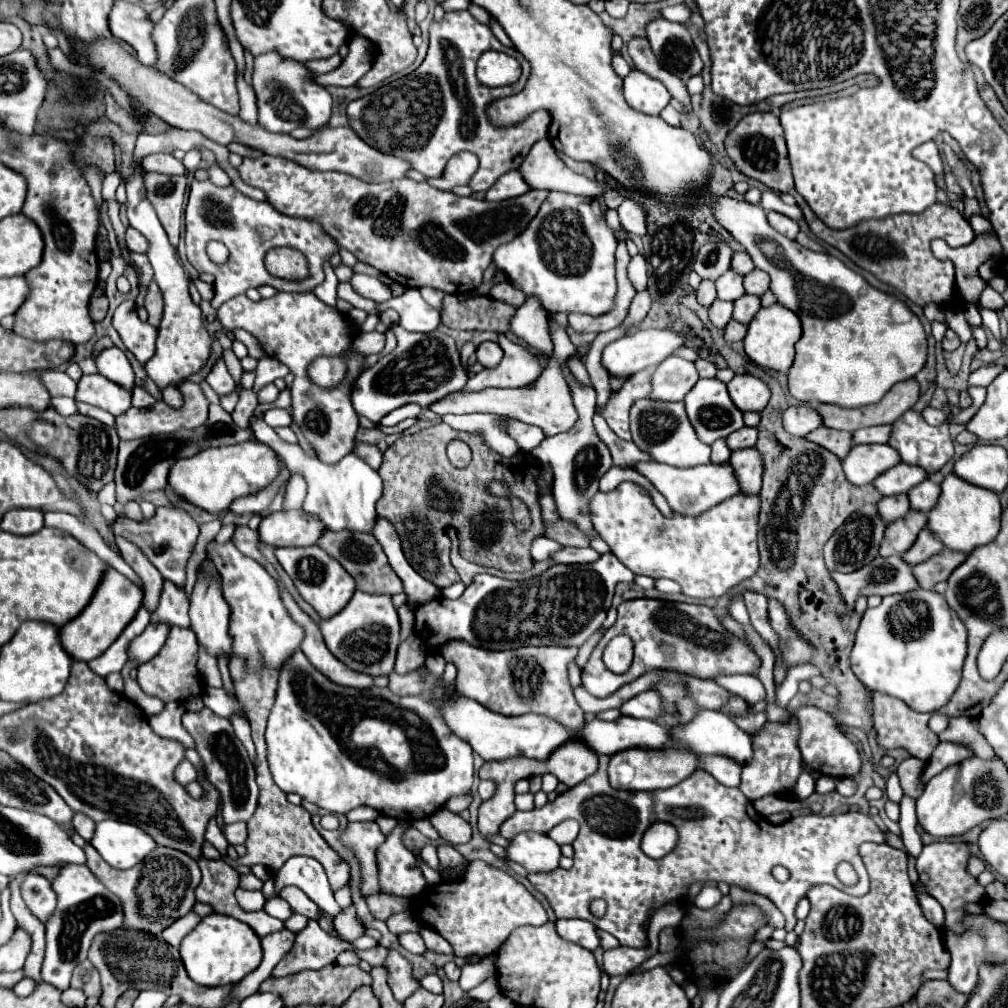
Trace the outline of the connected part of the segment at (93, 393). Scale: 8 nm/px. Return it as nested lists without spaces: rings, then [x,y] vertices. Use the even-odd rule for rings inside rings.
[[[99,373],[83,375],[79,379],[79,389],[77,389],[75,399],[101,407],[117,417],[119,413],[131,407],[131,389],[121,387]]]

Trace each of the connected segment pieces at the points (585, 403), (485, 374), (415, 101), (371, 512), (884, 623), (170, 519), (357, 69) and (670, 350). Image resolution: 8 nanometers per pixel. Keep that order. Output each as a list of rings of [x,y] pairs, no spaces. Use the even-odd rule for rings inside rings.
[[[561,365],[563,377],[571,389],[571,397],[573,403],[581,405],[581,419],[567,431],[567,433],[559,433],[555,437],[547,437],[539,447],[535,447],[531,453],[533,457],[545,465],[551,463],[553,471],[555,471],[555,479],[553,479],[553,497],[557,501],[557,509],[559,515],[565,519],[573,519],[577,523],[579,529],[587,531],[591,535],[591,547],[597,549],[599,553],[609,553],[609,545],[599,537],[599,533],[595,533],[593,525],[591,525],[591,517],[589,517],[589,501],[591,497],[599,491],[599,479],[611,469],[611,455],[607,445],[597,437],[595,427],[593,427],[593,413],[596,406],[596,391],[591,386],[586,386],[577,381],[571,371]]]
[[[499,335],[499,343],[505,351],[503,361],[497,367],[483,369],[469,377],[461,391],[479,391],[485,387],[525,387],[539,377],[539,363],[529,349],[509,341],[505,335]]]
[[[469,11],[445,13],[445,17],[441,21],[431,23],[427,57],[411,75],[405,75],[397,81],[391,81],[391,83],[379,87],[375,93],[365,95],[361,99],[355,99],[347,105],[347,117],[349,117],[351,129],[367,145],[371,145],[383,153],[391,153],[395,157],[403,157],[403,159],[411,161],[413,169],[421,171],[425,177],[441,177],[447,161],[455,153],[471,151],[479,159],[479,169],[471,177],[469,187],[473,191],[487,191],[503,173],[515,169],[527,157],[527,153],[535,141],[547,137],[549,123],[551,123],[551,115],[547,111],[535,111],[523,123],[517,123],[517,125],[507,127],[507,129],[499,129],[499,127],[491,125],[491,121],[487,117],[487,107],[491,105],[491,99],[503,99],[503,97],[517,95],[525,87],[525,81],[529,77],[529,65],[521,57],[523,73],[521,73],[521,79],[517,83],[507,85],[507,87],[495,87],[495,89],[485,87],[475,77],[475,61],[479,59],[481,53],[485,53],[489,49],[497,49],[503,53],[515,53],[515,49],[507,49],[505,45],[501,45],[497,41],[497,37],[491,33],[491,29],[487,25],[481,25],[479,21],[475,21]]]
[[[251,421],[255,429],[255,439],[261,443],[271,445],[275,453],[285,461],[287,469],[291,473],[299,473],[307,481],[307,497],[303,503],[303,509],[309,513],[315,513],[321,517],[321,521],[327,525],[329,531],[363,531],[371,533],[371,525],[375,525],[375,503],[381,497],[381,477],[377,471],[373,471],[361,457],[355,453],[349,453],[343,457],[343,461],[335,465],[323,465],[319,459],[309,457],[297,443],[285,443],[277,437],[277,433],[263,421]]]
[[[915,589],[903,595],[883,597],[883,603],[879,607],[865,611],[863,621],[857,629],[855,647],[851,651],[851,671],[865,687],[899,697],[913,711],[933,713],[939,707],[943,707],[955,693],[959,685],[965,653],[967,653],[967,631],[963,629],[963,623],[959,621],[959,617],[951,613],[949,605],[945,603],[945,597],[935,591]]]
[[[157,507],[155,515],[151,519],[145,519],[141,523],[117,517],[113,523],[113,533],[119,537],[125,537],[133,545],[137,545],[147,559],[163,573],[165,579],[173,581],[175,585],[183,587],[185,585],[185,569],[187,569],[187,559],[191,557],[197,535],[199,535],[199,525],[197,521],[181,507]]]
[[[355,37],[349,41],[349,55],[341,61],[341,65],[335,71],[329,71],[323,75],[313,75],[311,79],[321,87],[355,85],[365,75],[367,67],[371,67],[371,61],[373,61],[371,43],[367,39]]]
[[[645,329],[645,331],[635,331],[629,333],[617,341],[611,341],[605,349],[603,349],[603,367],[617,377],[629,377],[641,369],[645,369],[647,365],[659,365],[661,361],[665,361],[667,357],[671,357],[677,349],[685,347],[685,339],[681,333],[671,331],[671,329]]]

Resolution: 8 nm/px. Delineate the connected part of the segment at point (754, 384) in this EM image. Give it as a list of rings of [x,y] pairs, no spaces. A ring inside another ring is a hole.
[[[751,373],[735,375],[727,383],[727,387],[729,387],[731,399],[743,413],[745,411],[763,411],[771,397],[769,385]]]

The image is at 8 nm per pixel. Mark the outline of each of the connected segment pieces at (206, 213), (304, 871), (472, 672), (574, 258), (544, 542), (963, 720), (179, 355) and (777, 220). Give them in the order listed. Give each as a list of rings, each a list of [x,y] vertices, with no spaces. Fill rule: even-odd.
[[[191,181],[187,209],[185,209],[185,245],[187,260],[199,273],[211,273],[215,277],[213,283],[215,295],[211,305],[215,310],[231,297],[244,294],[249,287],[261,287],[271,285],[277,291],[287,293],[309,293],[319,283],[323,283],[323,263],[329,257],[329,249],[337,249],[335,241],[325,235],[323,229],[319,229],[319,223],[299,219],[299,217],[287,217],[283,213],[277,213],[277,209],[269,203],[253,201],[239,193],[237,189],[229,187],[217,187],[211,181]],[[209,241],[221,241],[229,249],[229,261],[225,265],[215,265],[207,257],[207,243]],[[277,245],[287,245],[293,249],[299,249],[303,255],[307,255],[309,271],[311,275],[305,281],[283,281],[275,279],[267,273],[263,259],[265,253]]]
[[[291,857],[277,872],[277,876],[264,883],[262,892],[265,899],[279,895],[285,886],[299,887],[313,903],[319,905],[331,917],[337,917],[341,907],[337,905],[331,887],[327,885],[327,875],[323,873],[323,865],[311,857]]]
[[[449,641],[441,647],[445,661],[457,665],[459,693],[479,701],[483,707],[501,715],[539,713],[555,721],[579,729],[583,725],[583,709],[579,709],[573,687],[567,677],[567,665],[575,659],[577,647],[521,647],[515,651],[489,651],[473,647],[467,641]]]
[[[549,191],[527,231],[501,245],[493,259],[517,289],[537,295],[547,311],[603,315],[613,307],[617,293],[615,247],[617,239],[605,223],[597,199]]]
[[[541,537],[541,539],[533,541],[531,555],[533,555],[535,561],[551,561],[551,555],[559,549],[563,549],[563,545],[559,545],[557,541],[553,541],[549,537]]]
[[[965,716],[952,717],[947,729],[939,733],[939,739],[941,742],[961,743],[970,749],[975,749],[975,753],[984,760],[991,759],[995,754],[993,749],[979,737],[977,719],[969,719]]]
[[[137,171],[137,175],[127,181],[127,219],[129,219],[129,225],[137,229],[149,243],[147,257],[155,271],[153,279],[159,285],[163,299],[165,299],[165,311],[163,311],[163,319],[159,325],[159,333],[157,333],[157,351],[145,363],[147,377],[163,391],[169,385],[179,387],[187,377],[191,377],[193,373],[205,367],[211,355],[213,339],[203,325],[199,305],[195,305],[189,295],[189,279],[177,259],[177,249],[171,247],[155,211],[151,209],[151,203],[147,201],[147,193],[143,189],[143,175],[145,175],[143,171]]]
[[[767,213],[767,221],[769,221],[769,225],[775,229],[775,231],[779,231],[779,233],[783,233],[785,237],[789,237],[789,239],[795,239],[797,237],[797,233],[799,233],[799,225],[793,221],[793,219],[789,219],[789,217],[785,217],[785,215],[781,215],[781,213]]]

